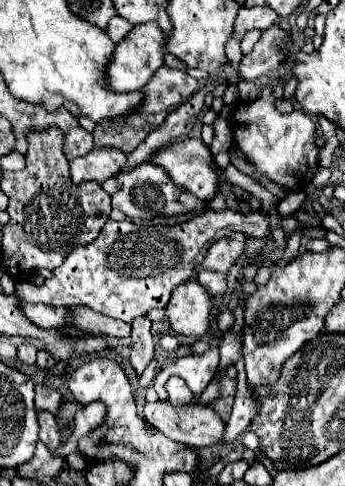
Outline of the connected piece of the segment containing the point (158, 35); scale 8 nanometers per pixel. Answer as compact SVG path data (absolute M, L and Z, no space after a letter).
M153 21L135 25L135 29L117 45L115 55L107 69L107 83L113 91L139 91L147 85L147 81L153 77L153 73L163 65L165 57L165 35L161 27Z

